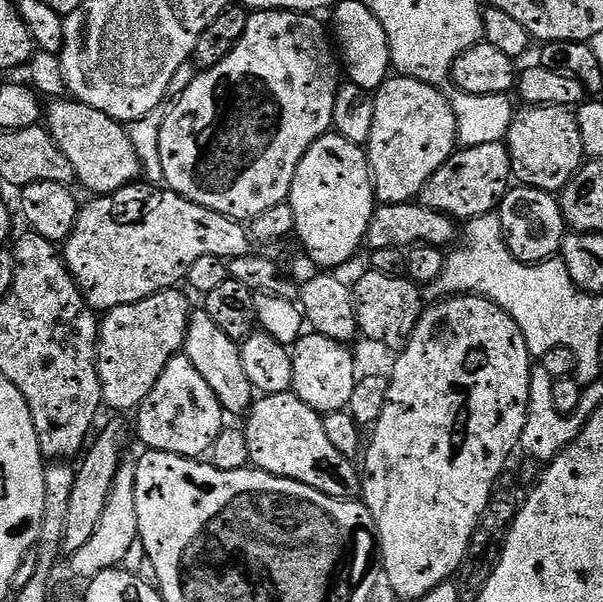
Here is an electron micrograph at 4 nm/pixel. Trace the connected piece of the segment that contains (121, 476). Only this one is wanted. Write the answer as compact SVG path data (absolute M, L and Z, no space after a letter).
M129 461L122 462L117 470L115 481L111 485L111 493L107 497L107 505L103 509L103 517L99 517L99 527L91 533L91 541L83 545L75 554L68 556L69 567L82 581L93 579L99 573L111 571L122 566L121 563L129 555L129 550L139 543L137 533L137 514L135 513L135 473L136 466Z

